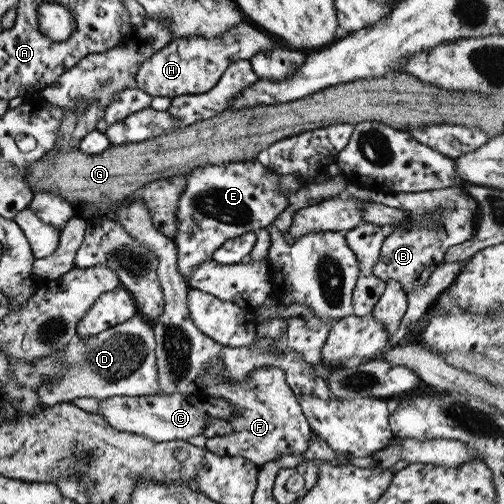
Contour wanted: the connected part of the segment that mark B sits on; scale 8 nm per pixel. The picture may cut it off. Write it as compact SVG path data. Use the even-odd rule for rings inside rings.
M348 183L346 195L352 195L359 199L364 196L382 201L386 205L401 207L409 211L411 223L409 227L396 229L389 234L380 249L380 258L373 266L372 275L382 280L396 280L406 290L406 293L414 290L416 286L424 286L428 277L443 264L443 258L447 248L455 244L462 244L476 236L480 221L480 208L477 200L472 198L463 186L441 188L424 192L397 192L386 194L382 192L370 192L367 188L360 188ZM441 210L441 225L430 228L429 214Z

